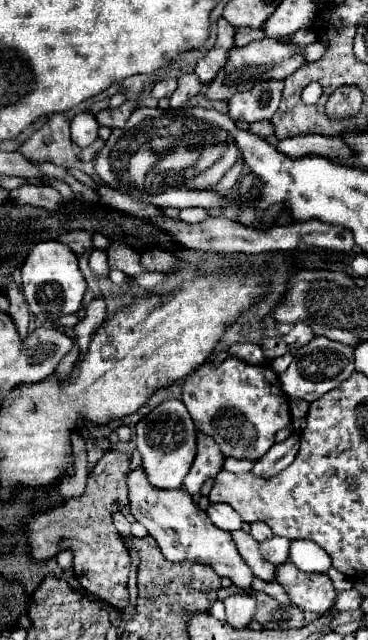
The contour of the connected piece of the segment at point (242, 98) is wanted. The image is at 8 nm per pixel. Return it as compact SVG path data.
M265 80L247 92L239 92L229 100L229 116L239 122L257 122L271 118L281 102L283 80Z

